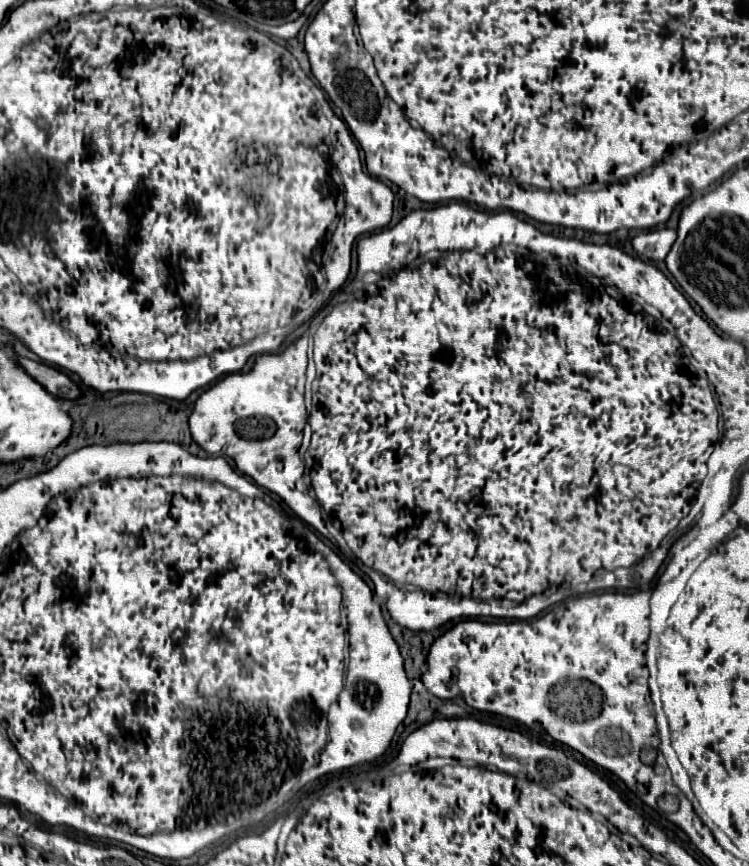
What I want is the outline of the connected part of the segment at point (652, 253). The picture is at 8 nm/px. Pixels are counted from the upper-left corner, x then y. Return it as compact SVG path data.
M663 228L663 230L651 230L651 232L643 232L639 236L633 238L633 248L637 252L637 256L645 258L645 260L665 260L671 246L677 240L677 232Z

